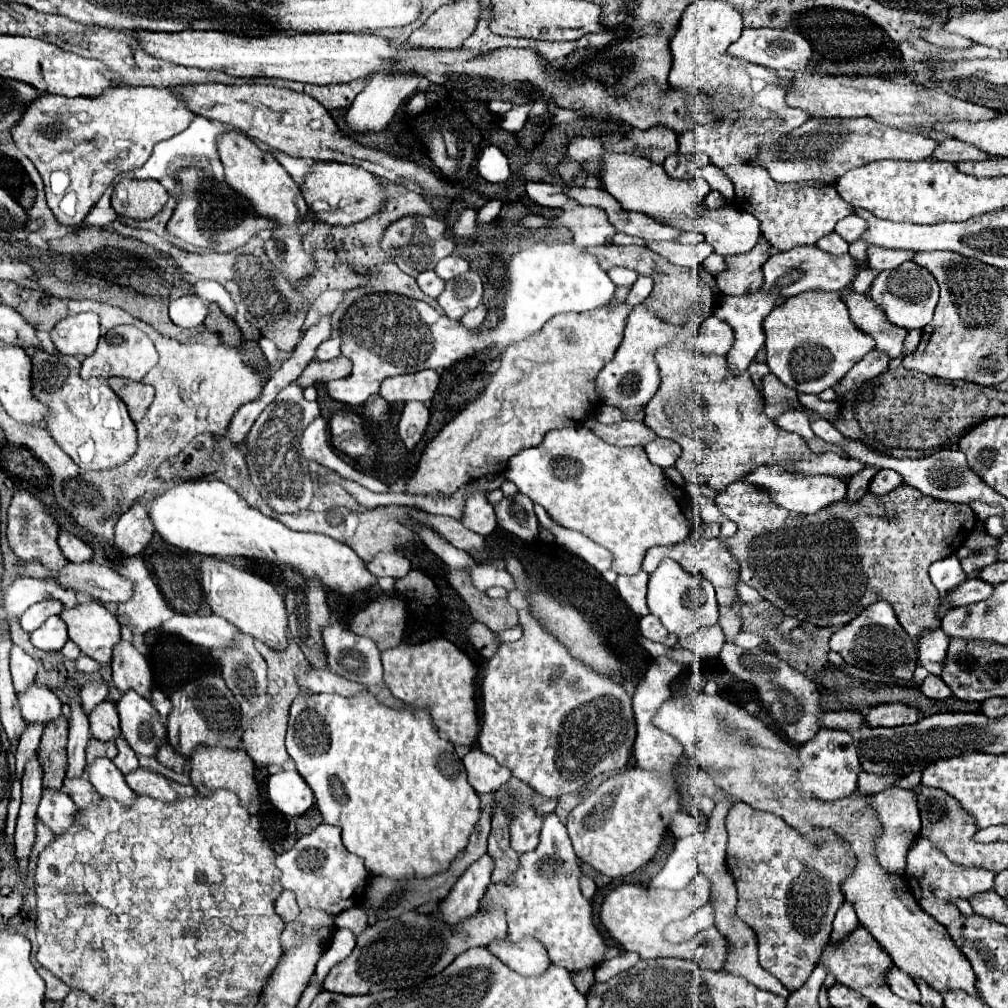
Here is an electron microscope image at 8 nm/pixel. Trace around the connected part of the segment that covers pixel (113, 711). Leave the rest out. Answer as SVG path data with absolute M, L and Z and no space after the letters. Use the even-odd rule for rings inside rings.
M103 701L101 705L97 705L89 715L89 721L91 721L91 733L95 739L115 741L117 737L121 737L117 707L113 703Z

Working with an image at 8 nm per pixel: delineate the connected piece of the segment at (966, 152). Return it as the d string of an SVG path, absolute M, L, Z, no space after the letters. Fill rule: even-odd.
M957 139L941 141L933 153L933 159L937 159L937 161L985 161L989 157L993 157L993 155L989 155L965 141L957 141Z

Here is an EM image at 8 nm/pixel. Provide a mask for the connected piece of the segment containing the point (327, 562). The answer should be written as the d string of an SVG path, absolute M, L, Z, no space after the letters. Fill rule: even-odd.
M187 481L167 489L147 507L155 531L179 549L215 557L249 557L275 565L289 565L303 577L319 581L327 589L347 597L357 591L367 591L377 583L377 577L367 571L365 563L349 545L319 533L291 531L281 521L247 505L235 489L221 481Z

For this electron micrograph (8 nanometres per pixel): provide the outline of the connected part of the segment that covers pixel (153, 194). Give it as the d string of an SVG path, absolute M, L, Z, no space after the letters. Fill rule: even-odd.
M123 177L111 197L111 205L117 215L131 219L151 219L167 203L169 193L155 179L129 179Z

